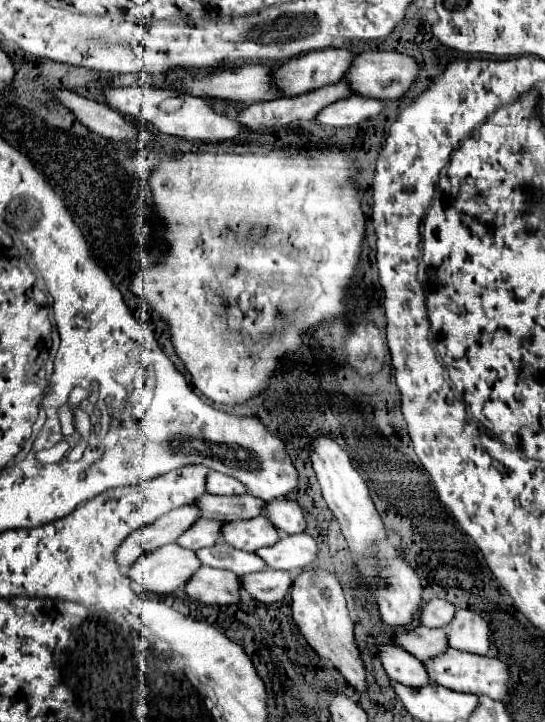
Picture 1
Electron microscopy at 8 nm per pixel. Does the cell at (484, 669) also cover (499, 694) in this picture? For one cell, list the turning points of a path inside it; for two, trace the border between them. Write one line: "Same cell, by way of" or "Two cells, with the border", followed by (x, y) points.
Same cell, by way of (501, 683)

